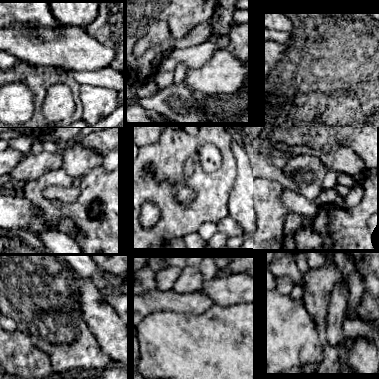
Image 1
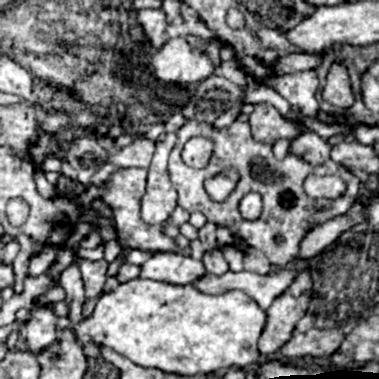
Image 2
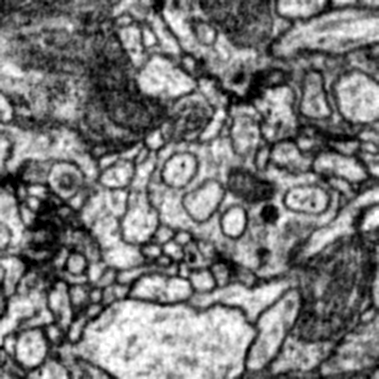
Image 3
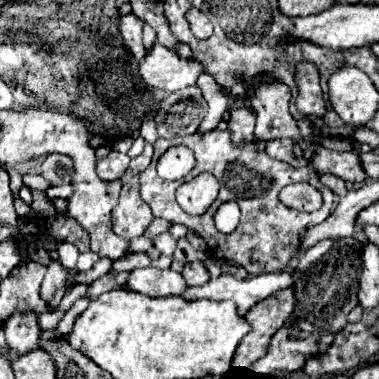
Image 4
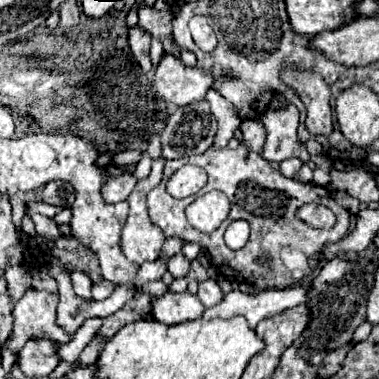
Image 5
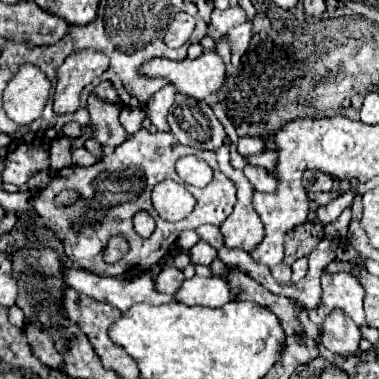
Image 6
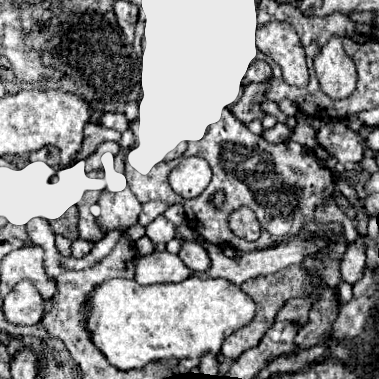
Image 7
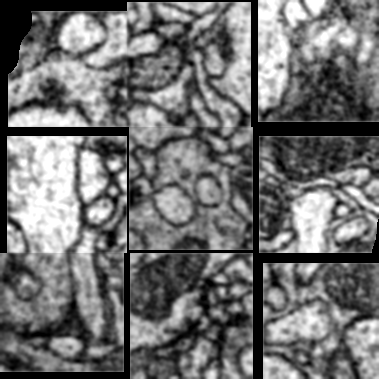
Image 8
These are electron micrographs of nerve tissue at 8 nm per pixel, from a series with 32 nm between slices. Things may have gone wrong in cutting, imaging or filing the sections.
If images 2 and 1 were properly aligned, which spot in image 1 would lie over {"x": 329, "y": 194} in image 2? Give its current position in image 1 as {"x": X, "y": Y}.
{"x": 54, "y": 201}

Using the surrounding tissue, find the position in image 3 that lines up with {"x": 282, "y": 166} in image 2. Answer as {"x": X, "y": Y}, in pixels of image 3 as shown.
{"x": 263, "y": 180}

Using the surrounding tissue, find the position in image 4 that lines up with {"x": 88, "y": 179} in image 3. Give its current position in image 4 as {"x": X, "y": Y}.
{"x": 82, "y": 169}

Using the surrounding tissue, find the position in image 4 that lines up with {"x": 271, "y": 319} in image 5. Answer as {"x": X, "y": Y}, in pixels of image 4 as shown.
{"x": 263, "y": 302}

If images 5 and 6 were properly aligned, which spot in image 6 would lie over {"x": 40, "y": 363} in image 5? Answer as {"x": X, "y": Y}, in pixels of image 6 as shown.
{"x": 341, "y": 344}

